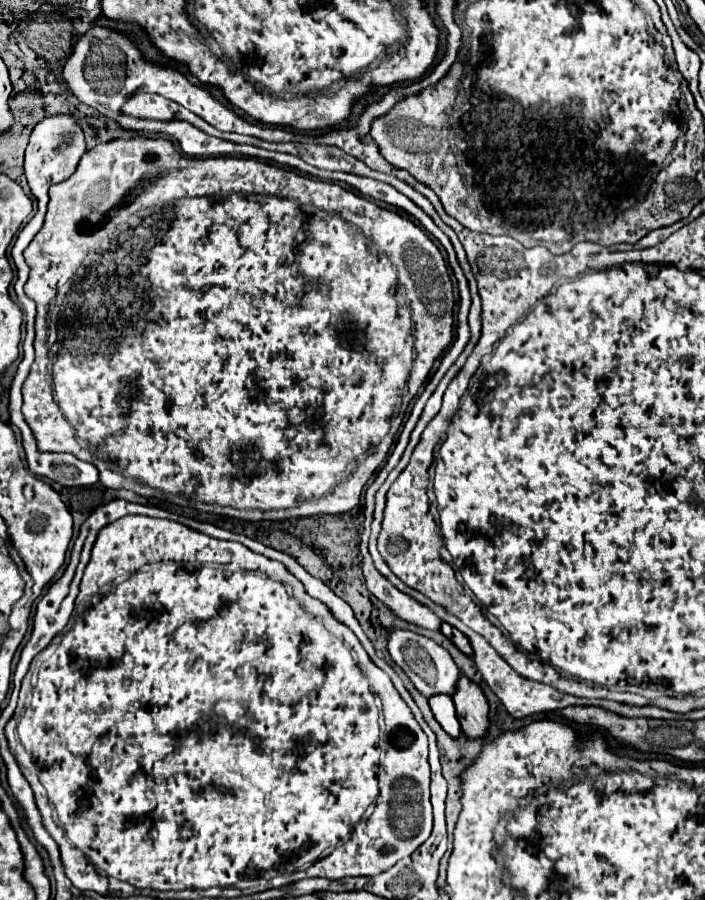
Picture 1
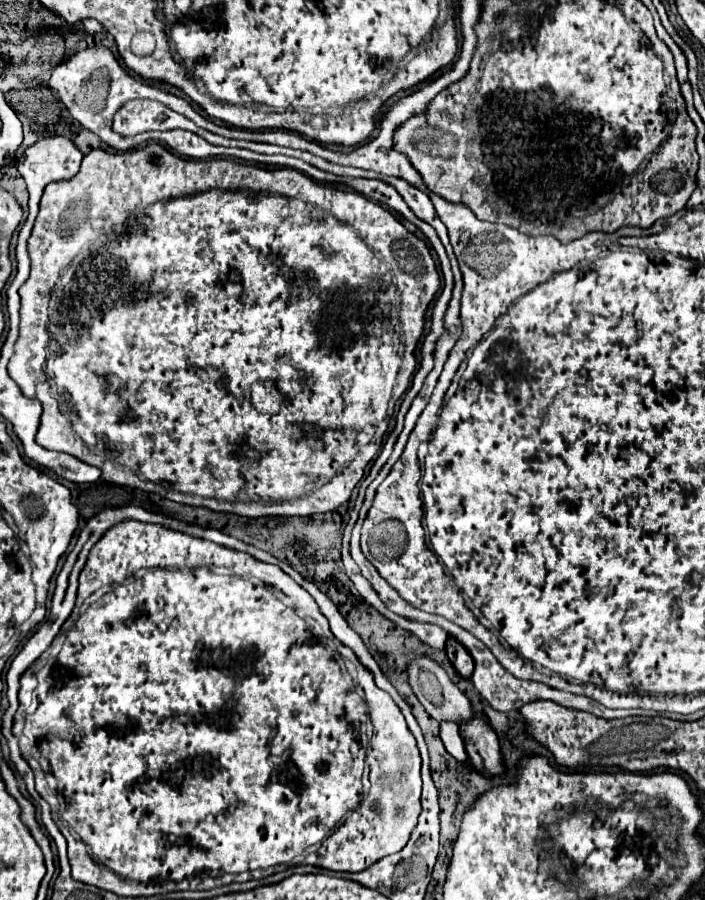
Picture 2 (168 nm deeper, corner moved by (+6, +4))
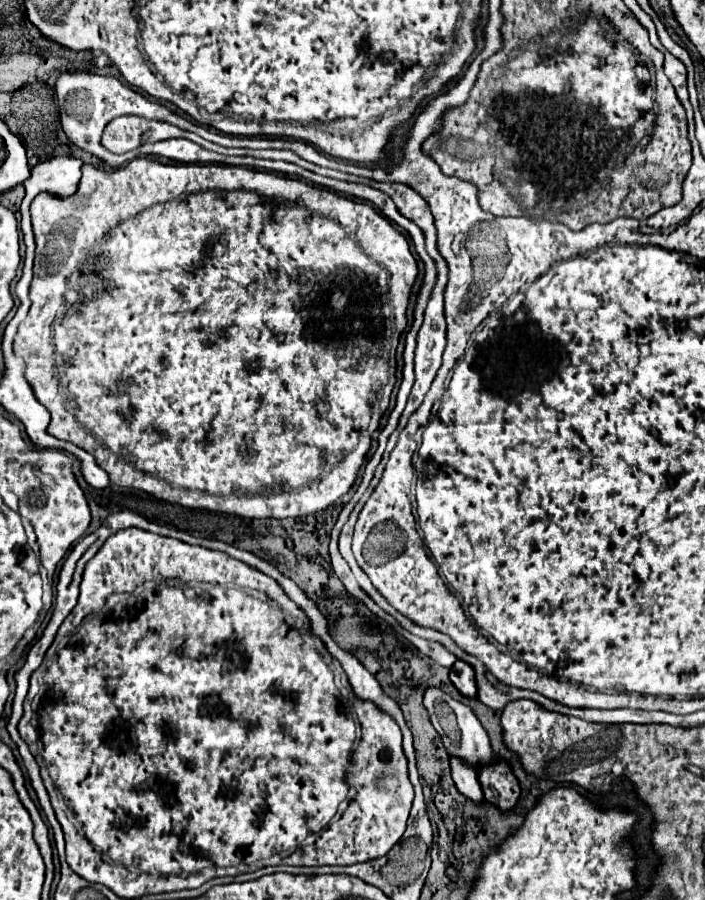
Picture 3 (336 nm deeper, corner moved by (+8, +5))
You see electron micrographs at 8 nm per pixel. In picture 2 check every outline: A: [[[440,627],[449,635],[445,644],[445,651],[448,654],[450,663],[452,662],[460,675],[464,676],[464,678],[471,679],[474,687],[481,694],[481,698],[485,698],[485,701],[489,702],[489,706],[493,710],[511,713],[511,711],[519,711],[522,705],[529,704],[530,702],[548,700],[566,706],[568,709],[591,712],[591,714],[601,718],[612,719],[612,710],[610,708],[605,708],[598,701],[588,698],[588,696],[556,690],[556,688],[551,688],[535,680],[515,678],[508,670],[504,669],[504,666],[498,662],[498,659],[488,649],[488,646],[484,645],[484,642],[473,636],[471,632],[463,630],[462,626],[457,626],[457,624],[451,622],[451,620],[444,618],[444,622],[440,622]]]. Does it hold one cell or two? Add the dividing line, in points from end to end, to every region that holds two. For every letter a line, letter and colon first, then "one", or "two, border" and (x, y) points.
A: two, border (449, 636), (453, 636), (470, 654), (474, 662), (471, 678)

